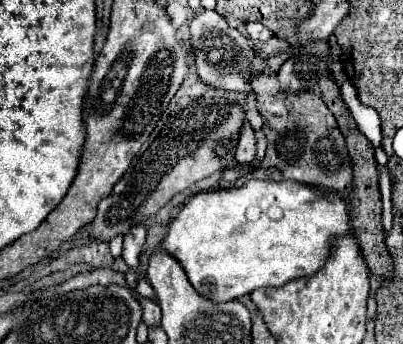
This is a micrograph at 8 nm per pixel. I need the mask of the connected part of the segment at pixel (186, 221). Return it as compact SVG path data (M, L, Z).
M248 181L242 187L196 193L170 223L164 251L186 271L192 287L210 301L232 301L258 287L282 287L286 281L314 275L330 253L332 239L350 233L348 205L338 195L320 197L308 185L294 181Z

